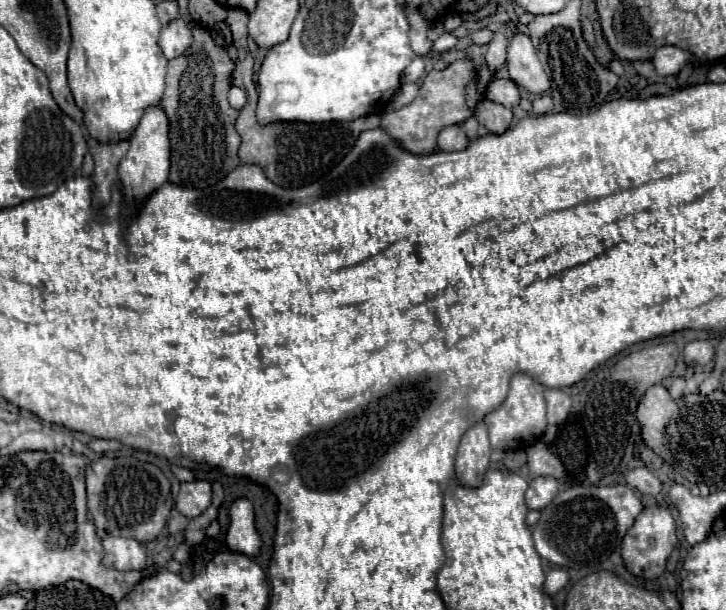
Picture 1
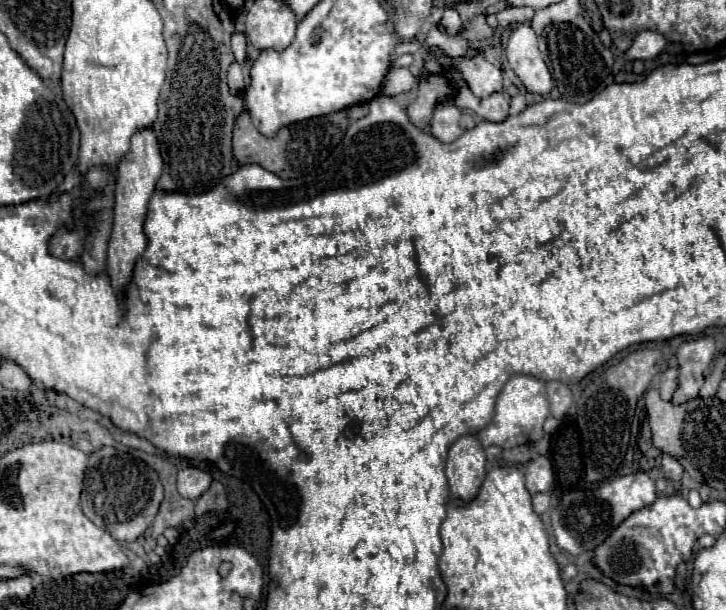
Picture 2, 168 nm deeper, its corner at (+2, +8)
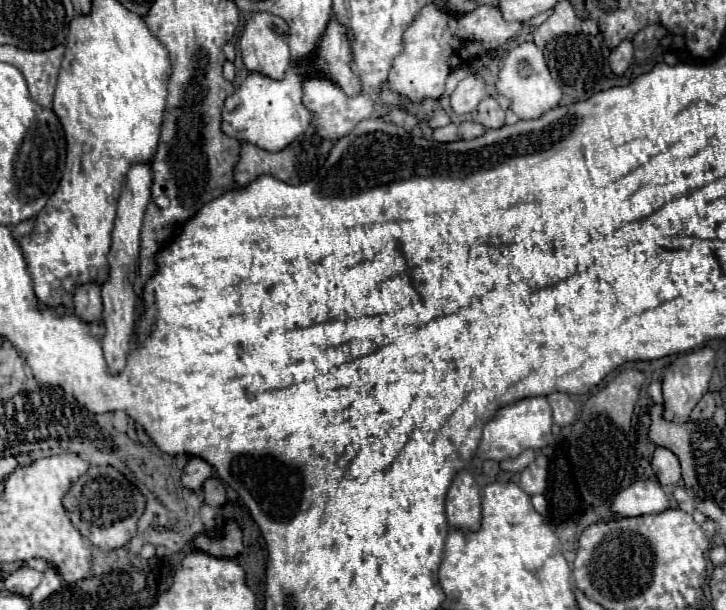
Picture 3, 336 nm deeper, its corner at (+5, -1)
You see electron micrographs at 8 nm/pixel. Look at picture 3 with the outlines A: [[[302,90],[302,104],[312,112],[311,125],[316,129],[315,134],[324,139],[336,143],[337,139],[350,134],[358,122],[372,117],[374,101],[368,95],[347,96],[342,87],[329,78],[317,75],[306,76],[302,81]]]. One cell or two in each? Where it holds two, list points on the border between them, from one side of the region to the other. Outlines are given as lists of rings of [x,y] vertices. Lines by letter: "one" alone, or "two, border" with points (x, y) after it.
A: one

